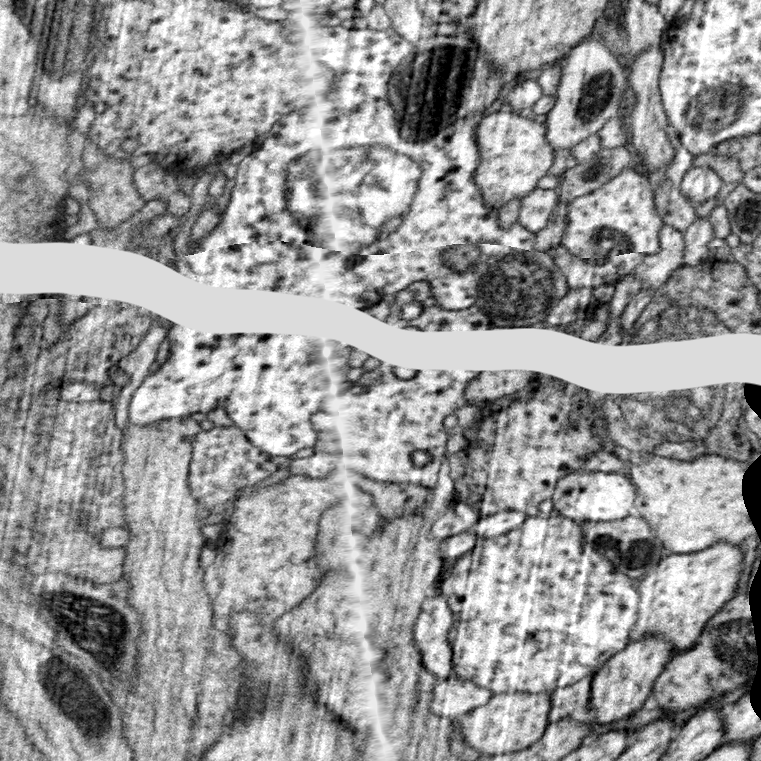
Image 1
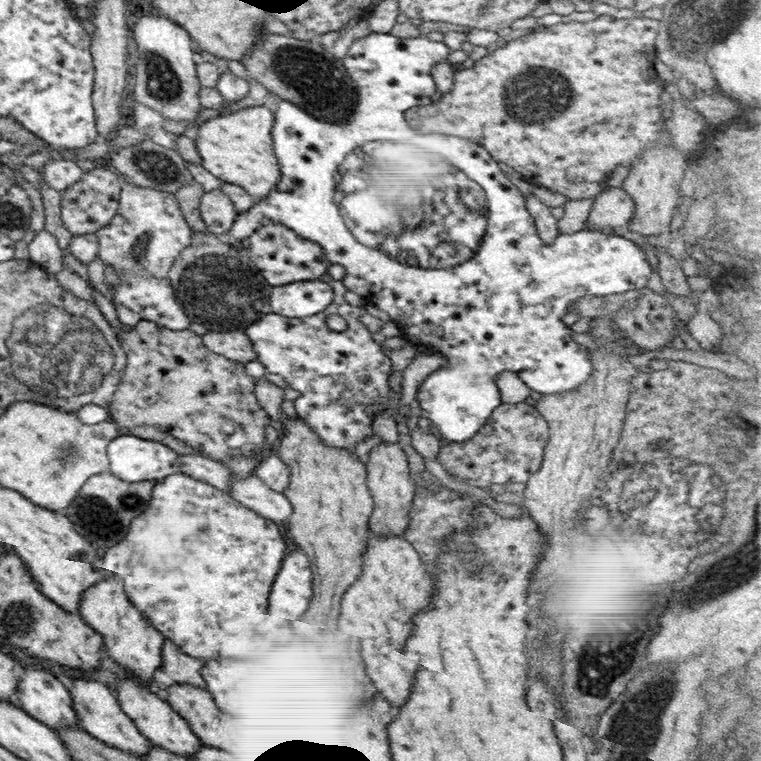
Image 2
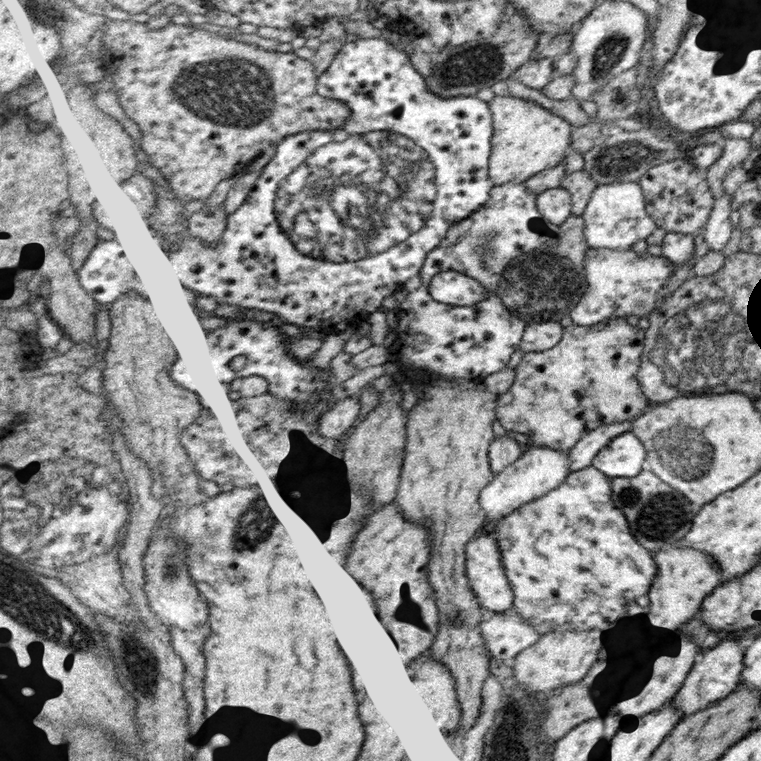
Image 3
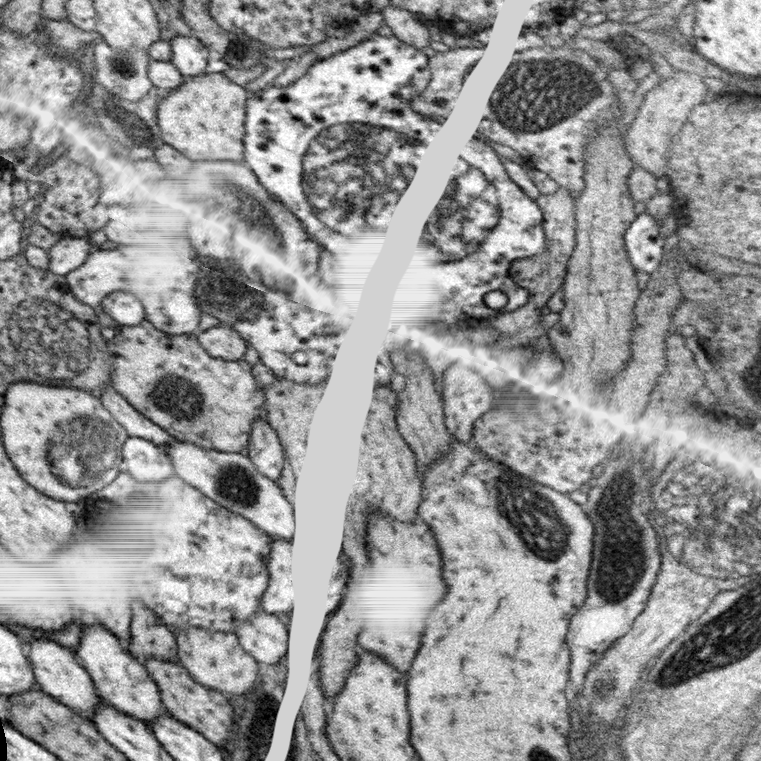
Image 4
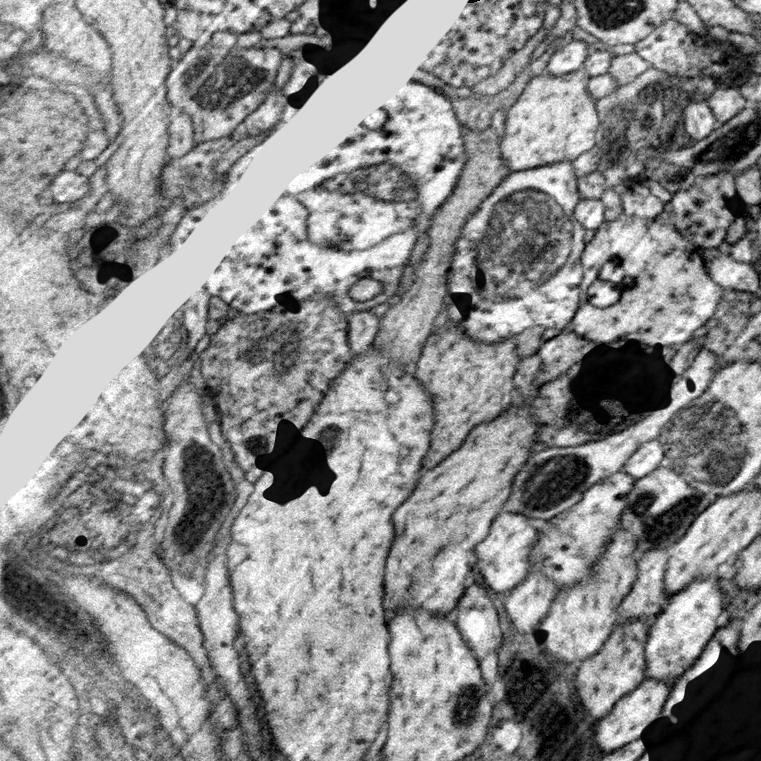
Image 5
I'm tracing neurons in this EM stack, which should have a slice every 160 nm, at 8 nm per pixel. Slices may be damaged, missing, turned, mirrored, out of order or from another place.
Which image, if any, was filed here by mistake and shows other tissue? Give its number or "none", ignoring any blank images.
none

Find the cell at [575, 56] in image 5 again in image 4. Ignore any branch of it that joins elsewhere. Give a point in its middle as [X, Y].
[190, 56]

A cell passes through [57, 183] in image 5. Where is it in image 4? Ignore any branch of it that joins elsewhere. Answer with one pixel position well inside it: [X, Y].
[644, 241]

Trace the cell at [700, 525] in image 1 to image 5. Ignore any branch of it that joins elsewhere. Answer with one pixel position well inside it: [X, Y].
[719, 442]

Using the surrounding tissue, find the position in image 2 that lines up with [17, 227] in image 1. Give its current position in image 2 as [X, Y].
[744, 254]

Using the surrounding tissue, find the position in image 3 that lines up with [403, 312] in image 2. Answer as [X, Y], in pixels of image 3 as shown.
[362, 307]

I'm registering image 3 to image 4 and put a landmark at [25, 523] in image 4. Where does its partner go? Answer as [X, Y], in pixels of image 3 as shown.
[749, 515]

